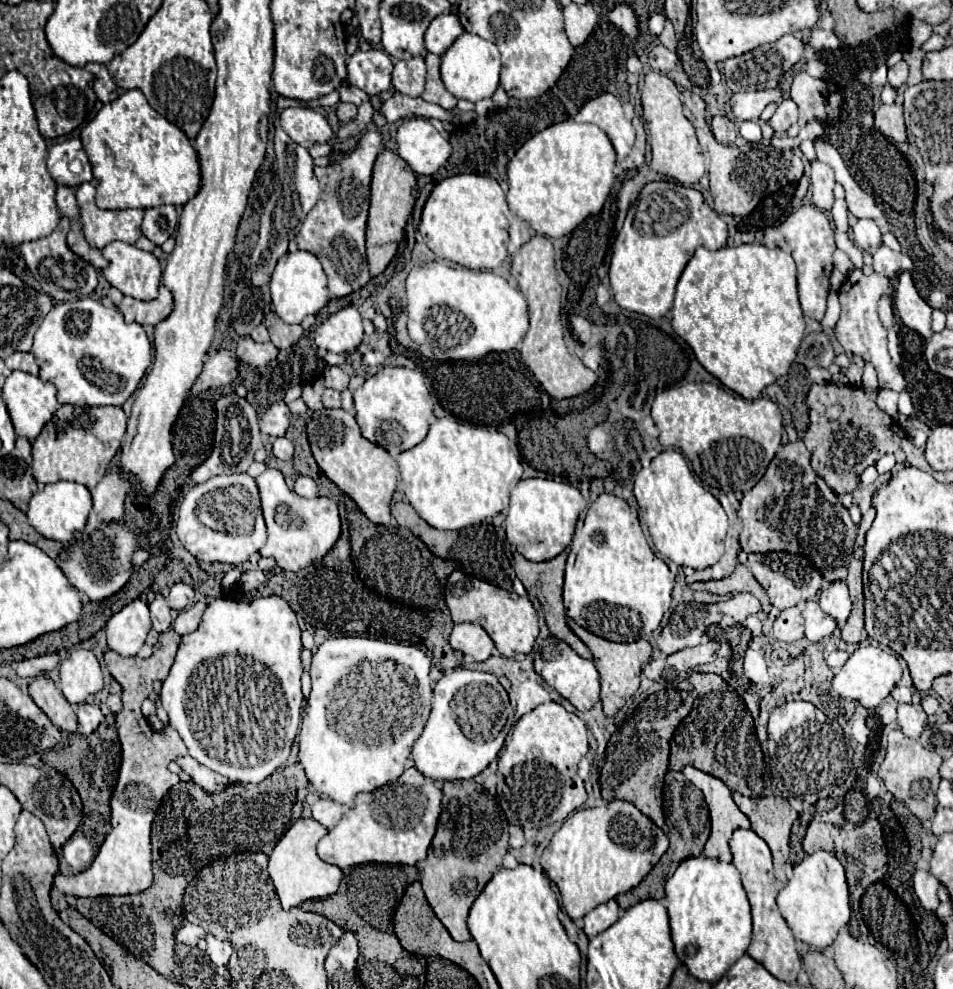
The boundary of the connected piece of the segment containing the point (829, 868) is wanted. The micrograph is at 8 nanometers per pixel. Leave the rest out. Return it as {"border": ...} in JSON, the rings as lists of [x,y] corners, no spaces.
{"border":[[[814,852],[798,866],[794,866],[794,876],[780,890],[776,904],[780,914],[788,922],[796,940],[808,944],[814,950],[824,950],[832,946],[840,928],[850,920],[850,904],[848,904],[848,884],[844,876],[844,868],[838,858],[830,852]]]}

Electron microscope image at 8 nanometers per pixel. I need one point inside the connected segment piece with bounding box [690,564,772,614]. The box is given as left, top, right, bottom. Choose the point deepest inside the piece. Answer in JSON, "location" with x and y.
{"location":[740,580]}

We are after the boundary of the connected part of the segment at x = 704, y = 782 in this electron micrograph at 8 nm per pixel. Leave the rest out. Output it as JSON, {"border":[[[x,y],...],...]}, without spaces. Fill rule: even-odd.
{"border":[[[686,766],[682,774],[702,790],[706,804],[710,808],[710,822],[712,822],[712,834],[704,847],[704,855],[711,858],[720,858],[722,862],[732,860],[732,852],[728,848],[728,840],[736,828],[750,828],[748,818],[738,810],[738,806],[732,800],[732,792],[728,786],[702,772],[694,766]]]}

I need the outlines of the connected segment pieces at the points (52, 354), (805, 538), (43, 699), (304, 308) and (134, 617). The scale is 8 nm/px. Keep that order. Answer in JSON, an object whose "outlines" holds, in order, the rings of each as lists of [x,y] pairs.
{"outlines":[[[[92,298],[56,304],[36,330],[30,352],[40,366],[40,378],[58,388],[58,402],[72,406],[122,406],[134,394],[152,362],[152,346],[142,324],[126,324],[118,310],[106,308]]],[[[788,442],[782,446],[782,450],[772,458],[772,464],[768,466],[762,480],[744,494],[738,510],[738,518],[742,520],[744,528],[740,534],[740,546],[744,552],[792,552],[808,558],[814,568],[824,576],[826,582],[846,580],[846,570],[850,564],[854,540],[858,528],[854,526],[848,510],[840,504],[838,496],[832,492],[832,488],[816,476],[816,472],[810,466],[810,452],[800,442]]],[[[46,676],[34,678],[34,682],[28,686],[30,698],[38,704],[38,708],[52,720],[54,726],[66,732],[76,732],[76,714],[74,708],[68,704],[60,688]]],[[[298,250],[284,254],[270,278],[270,294],[272,294],[272,306],[274,312],[286,322],[286,324],[300,324],[308,314],[316,314],[326,302],[328,302],[328,290],[326,290],[326,274],[322,270],[320,260],[312,256],[310,252]]],[[[136,598],[108,620],[104,628],[108,638],[108,648],[122,656],[136,656],[144,646],[150,628],[152,622],[150,622],[148,604]]]]}

